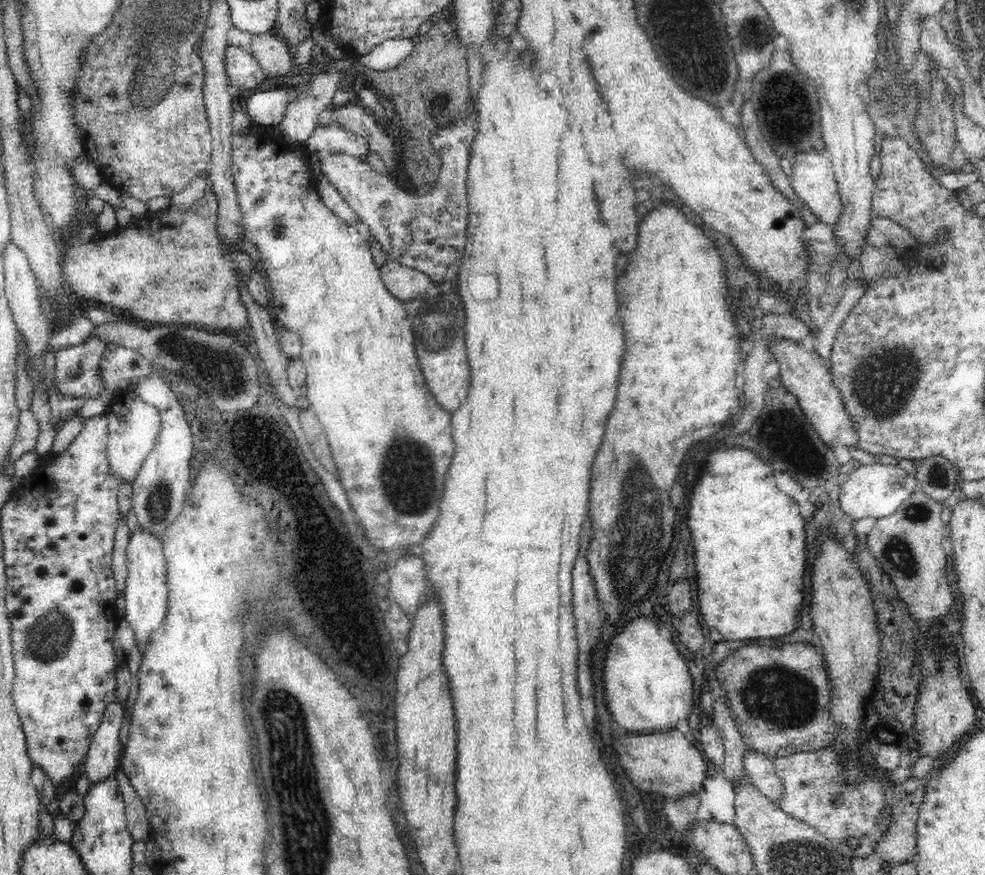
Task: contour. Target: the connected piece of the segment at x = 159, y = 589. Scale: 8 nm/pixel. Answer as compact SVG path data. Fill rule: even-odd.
M136 530L126 546L126 563L128 563L128 578L125 590L125 615L134 631L135 644L142 653L144 646L150 642L150 636L158 632L161 621L168 613L167 562L163 553L163 542L156 534L148 530Z

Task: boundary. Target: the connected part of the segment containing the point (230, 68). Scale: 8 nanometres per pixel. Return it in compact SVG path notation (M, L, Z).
M228 46L225 52L227 77L232 91L248 90L264 82L266 72L250 52L238 46Z

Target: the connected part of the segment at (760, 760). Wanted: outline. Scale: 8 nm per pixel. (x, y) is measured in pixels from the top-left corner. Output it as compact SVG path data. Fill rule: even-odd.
M746 747L743 754L745 776L764 796L777 804L781 797L783 782L777 775L773 761L748 750Z

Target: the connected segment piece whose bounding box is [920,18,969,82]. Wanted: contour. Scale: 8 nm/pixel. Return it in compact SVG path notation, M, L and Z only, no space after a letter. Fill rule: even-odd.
M924 18L922 20L922 34L920 34L921 50L946 70L951 81L955 82L966 76L969 72L964 58L960 56L957 46L946 40L937 18Z

